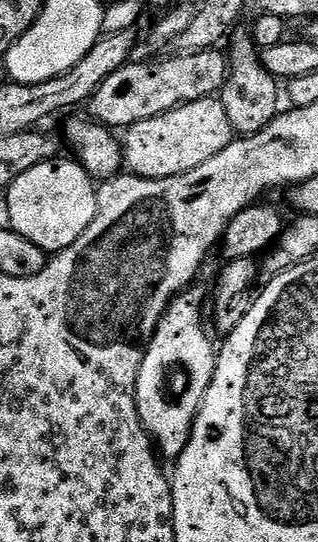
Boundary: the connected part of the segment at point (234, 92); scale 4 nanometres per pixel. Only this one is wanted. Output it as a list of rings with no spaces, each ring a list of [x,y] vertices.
[[[237,31],[231,37],[233,40],[228,79],[218,93],[218,99],[224,104],[226,118],[230,118],[233,133],[240,136],[253,136],[263,128],[268,128],[270,122],[277,116],[278,109],[281,107],[280,100],[282,104],[282,88],[276,77],[264,69],[261,53],[251,35],[247,31],[239,32]]]

